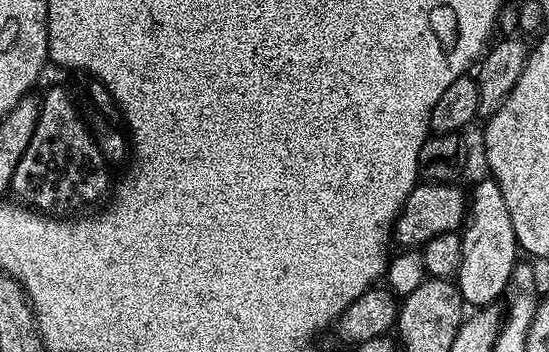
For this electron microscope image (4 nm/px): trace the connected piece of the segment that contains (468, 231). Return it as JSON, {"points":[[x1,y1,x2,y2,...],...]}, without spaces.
{"points":[[486,178,486,180,481,180,477,185,473,188,473,196,471,192,471,199,467,204,467,219,463,225,463,231,461,232,461,241,463,242,463,262,459,266,459,270,457,271,455,277,455,283,457,285,458,290,461,292,461,296,466,305,471,306,484,306,486,304,492,304,494,302,500,301,500,296,506,295,507,289,510,287,510,281,513,274,513,268,519,263,519,249,517,246,517,239,515,238,515,226,511,226,511,214,507,214,507,202,503,202,503,194,499,186,497,185,497,181,492,178]]}

